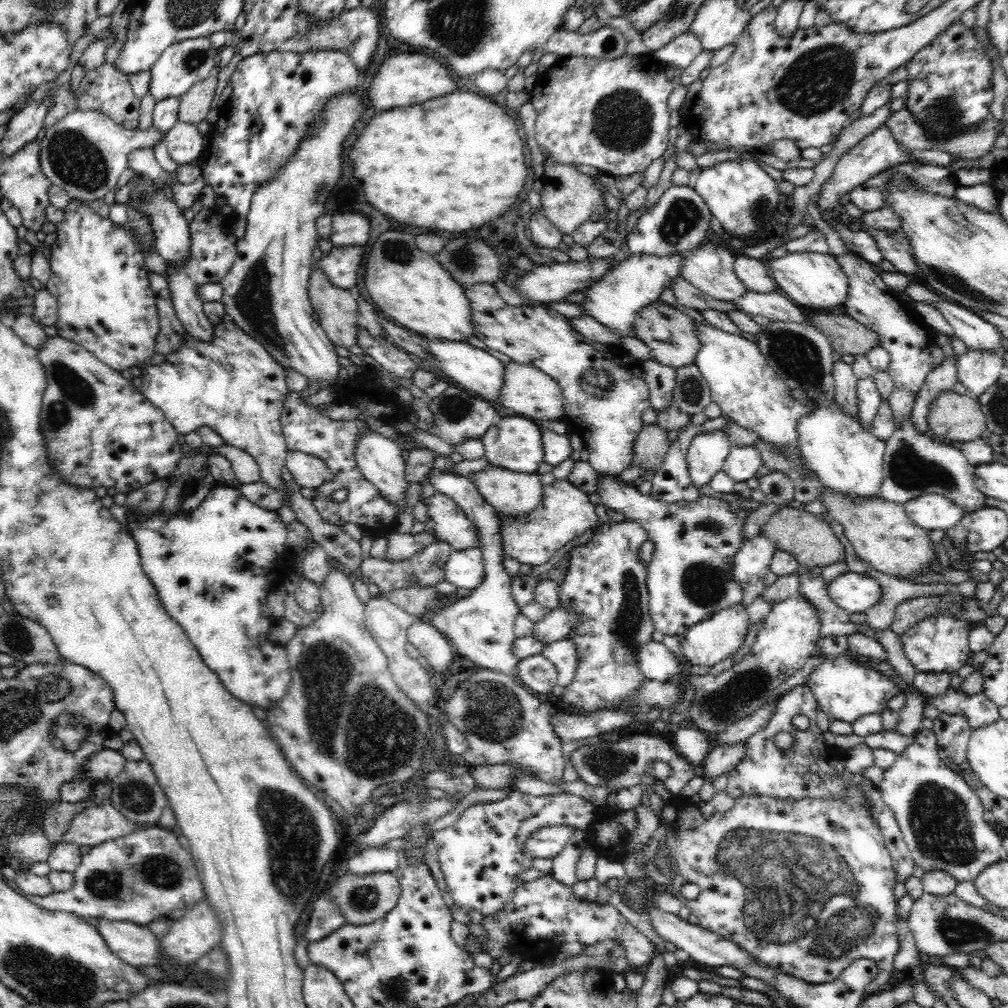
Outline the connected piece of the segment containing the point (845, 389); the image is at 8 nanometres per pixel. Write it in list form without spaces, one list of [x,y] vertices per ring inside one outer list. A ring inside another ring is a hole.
[[[839,358],[833,364],[833,377],[835,380],[835,389],[837,397],[835,401],[856,420],[856,394],[857,394],[857,380],[856,375],[852,372],[852,364],[848,364]]]

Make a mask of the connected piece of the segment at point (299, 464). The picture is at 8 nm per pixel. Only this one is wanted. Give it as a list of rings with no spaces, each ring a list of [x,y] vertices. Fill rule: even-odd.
[[[287,452],[285,465],[298,487],[318,489],[328,480],[332,481],[333,472],[328,471],[324,462],[314,456],[307,456],[300,452]]]

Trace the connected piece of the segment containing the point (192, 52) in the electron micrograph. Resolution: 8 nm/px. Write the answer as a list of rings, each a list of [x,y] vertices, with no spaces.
[[[208,37],[196,38],[190,40],[184,40],[178,44],[172,44],[169,48],[166,48],[158,58],[156,62],[150,66],[150,81],[148,85],[148,92],[150,96],[154,98],[156,104],[166,99],[180,98],[194,83],[206,80],[209,77],[210,71],[216,67],[216,53],[210,43]]]

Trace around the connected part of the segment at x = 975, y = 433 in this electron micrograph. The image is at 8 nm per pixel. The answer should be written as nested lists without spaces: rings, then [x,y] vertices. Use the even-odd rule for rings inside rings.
[[[951,388],[928,404],[926,420],[936,439],[945,443],[974,440],[985,430],[985,416],[977,399]]]

